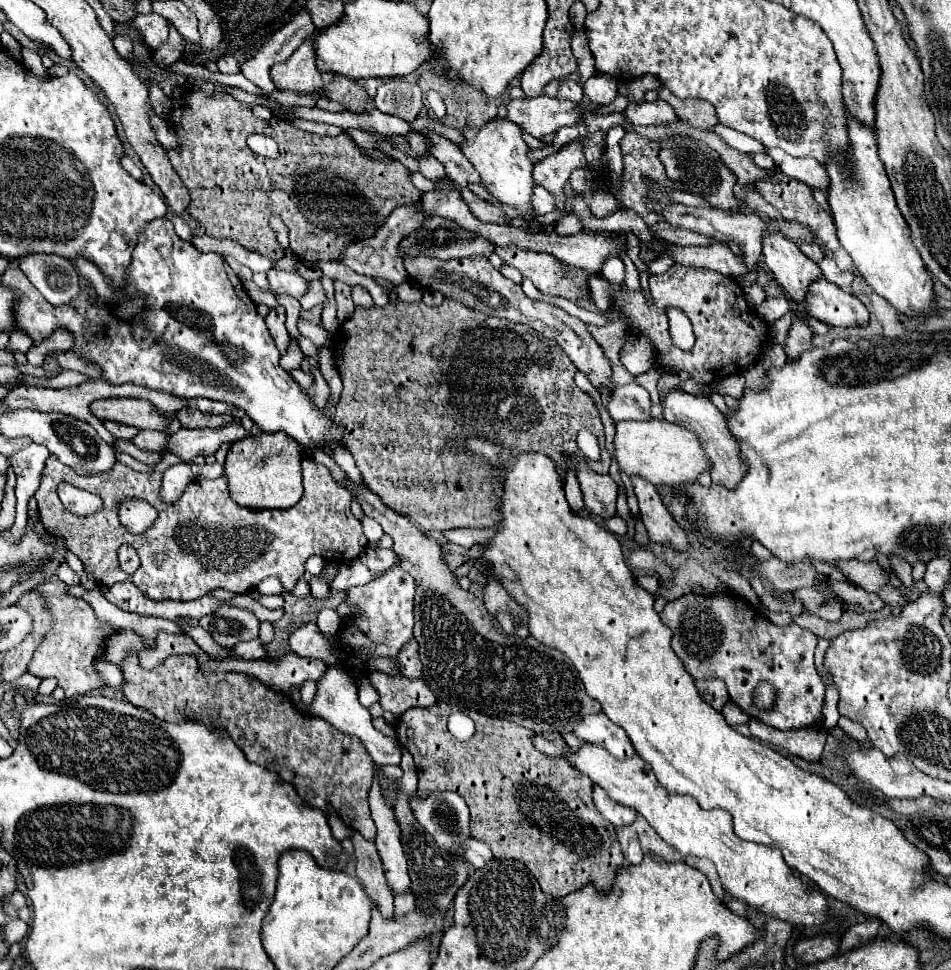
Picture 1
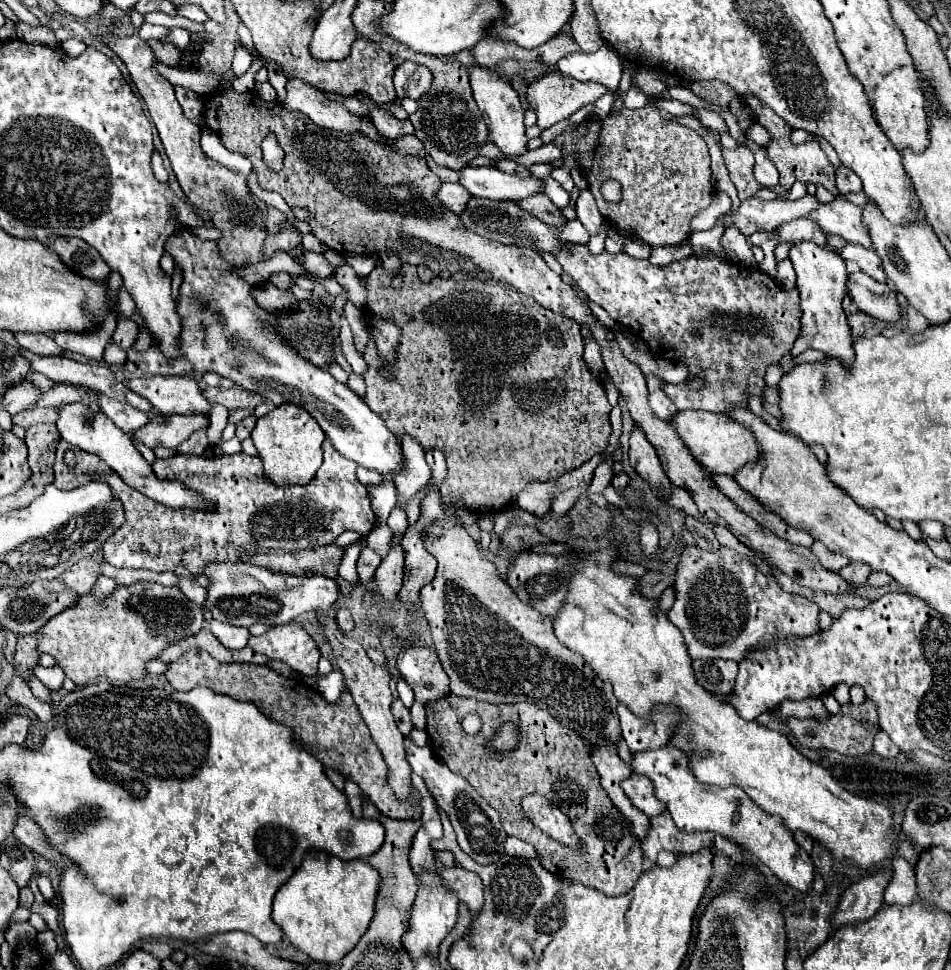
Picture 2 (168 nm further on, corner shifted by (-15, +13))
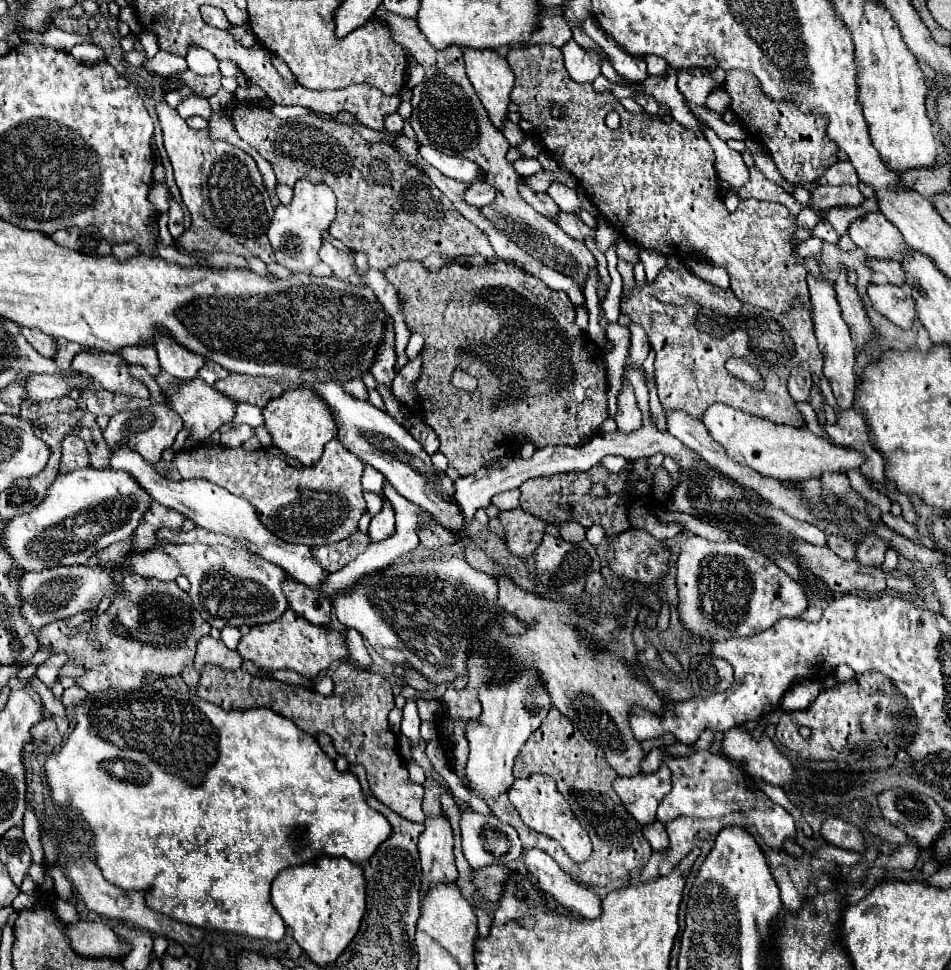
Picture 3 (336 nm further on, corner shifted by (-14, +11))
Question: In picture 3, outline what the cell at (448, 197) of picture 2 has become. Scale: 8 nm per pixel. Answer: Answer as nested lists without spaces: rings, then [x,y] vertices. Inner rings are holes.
[[[473,184],[463,192],[463,202],[469,206],[487,206],[495,198],[495,190],[489,184]]]

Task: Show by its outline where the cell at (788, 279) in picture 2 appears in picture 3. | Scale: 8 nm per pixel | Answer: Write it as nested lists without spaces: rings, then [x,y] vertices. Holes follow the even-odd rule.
[[[809,238],[809,240],[801,242],[801,244],[795,248],[795,256],[797,256],[797,258],[817,256],[817,254],[821,252],[821,244],[823,244],[823,240],[819,240],[819,238]]]

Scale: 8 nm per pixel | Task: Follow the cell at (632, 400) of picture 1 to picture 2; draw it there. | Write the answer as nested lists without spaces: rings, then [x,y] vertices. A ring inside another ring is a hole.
[[[648,374],[646,378],[648,378],[648,392],[650,392],[648,400],[650,400],[652,410],[654,410],[656,416],[662,418],[664,422],[672,422],[672,414],[678,414],[678,408],[676,408],[674,402],[664,394],[664,390],[662,390],[664,380],[658,378],[658,376],[652,376],[652,374]]]

